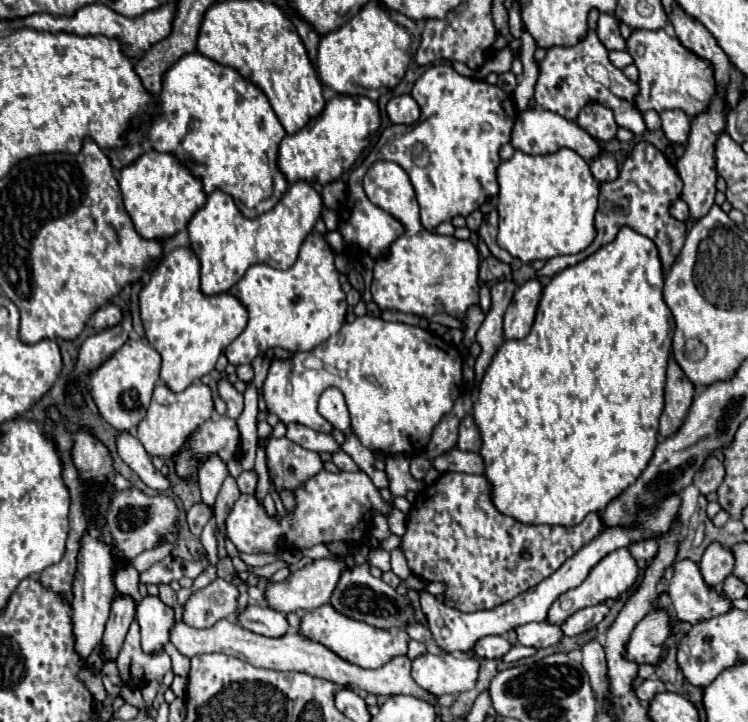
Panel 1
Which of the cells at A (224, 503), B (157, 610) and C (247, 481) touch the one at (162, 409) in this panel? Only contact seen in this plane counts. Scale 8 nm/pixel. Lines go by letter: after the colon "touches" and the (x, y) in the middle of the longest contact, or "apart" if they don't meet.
A: apart
B: apart
C: apart

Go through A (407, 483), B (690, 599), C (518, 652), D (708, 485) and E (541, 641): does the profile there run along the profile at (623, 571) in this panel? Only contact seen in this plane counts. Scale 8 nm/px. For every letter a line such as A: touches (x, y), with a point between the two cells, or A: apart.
A: apart
B: apart
C: apart
D: apart
E: touches (551, 623)

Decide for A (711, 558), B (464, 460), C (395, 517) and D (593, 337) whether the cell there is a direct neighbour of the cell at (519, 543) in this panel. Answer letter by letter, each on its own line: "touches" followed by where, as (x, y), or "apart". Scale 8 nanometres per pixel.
A: apart
B: touches (462, 472)
C: touches (406, 527)
D: touches (530, 524)

